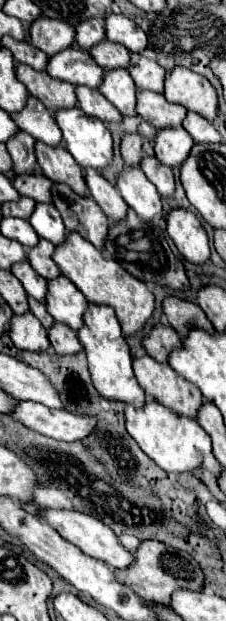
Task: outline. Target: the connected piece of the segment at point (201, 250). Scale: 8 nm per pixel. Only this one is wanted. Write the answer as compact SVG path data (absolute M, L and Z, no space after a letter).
M184 208L170 210L166 214L166 230L186 260L194 264L210 260L208 236L194 212Z

